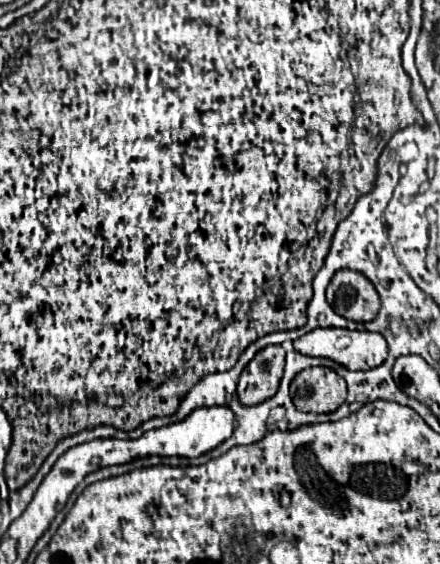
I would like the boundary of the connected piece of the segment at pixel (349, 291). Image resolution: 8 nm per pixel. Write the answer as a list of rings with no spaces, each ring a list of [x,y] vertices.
[[[339,269],[327,287],[329,305],[353,321],[373,321],[379,311],[379,293],[373,283],[359,271]]]

